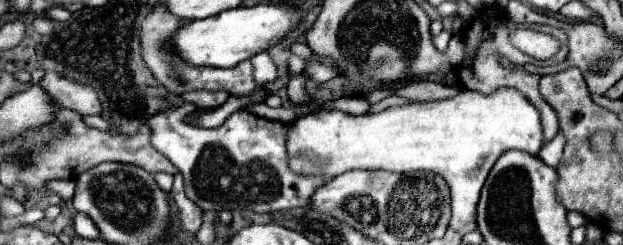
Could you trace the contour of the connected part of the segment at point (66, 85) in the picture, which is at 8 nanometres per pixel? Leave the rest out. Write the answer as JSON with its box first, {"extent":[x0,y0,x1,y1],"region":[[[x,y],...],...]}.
{"extent":[40,71,104,115],"region":[[[48,71],[46,77],[40,81],[40,85],[58,101],[60,107],[74,109],[82,115],[102,115],[104,113],[96,89],[92,89],[86,83]]]}

